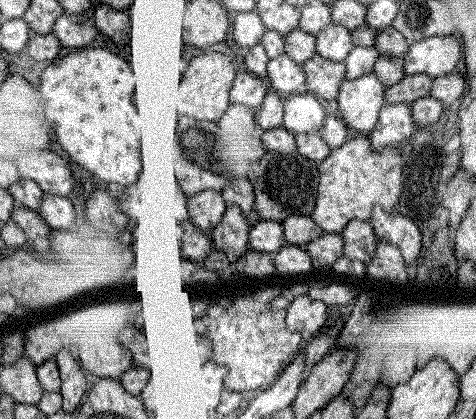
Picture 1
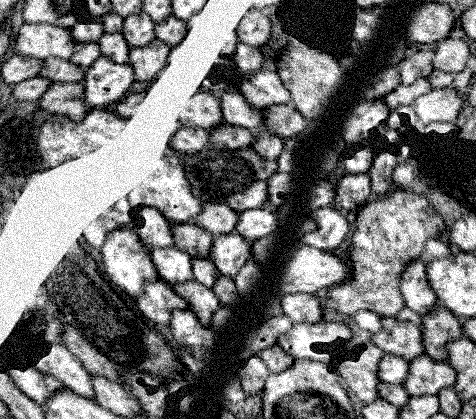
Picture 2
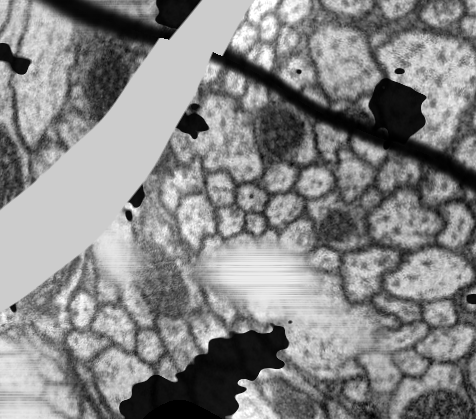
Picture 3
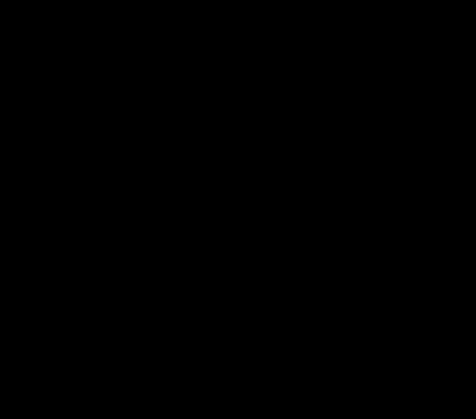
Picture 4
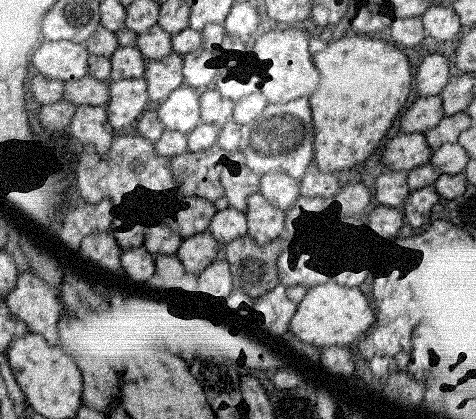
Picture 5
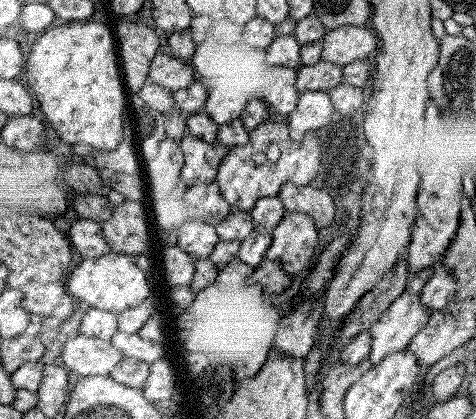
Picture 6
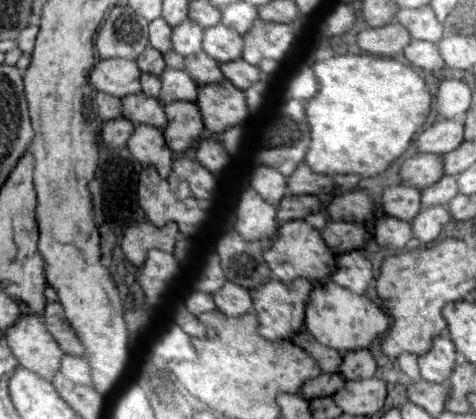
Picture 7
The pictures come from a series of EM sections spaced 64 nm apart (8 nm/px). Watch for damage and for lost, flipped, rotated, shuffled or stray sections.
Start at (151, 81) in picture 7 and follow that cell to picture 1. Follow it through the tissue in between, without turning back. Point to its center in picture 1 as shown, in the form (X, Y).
(389, 70)

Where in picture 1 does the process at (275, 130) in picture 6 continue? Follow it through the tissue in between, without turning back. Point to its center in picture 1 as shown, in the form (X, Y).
(350, 180)

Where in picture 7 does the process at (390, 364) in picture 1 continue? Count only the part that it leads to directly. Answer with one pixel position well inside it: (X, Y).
(73, 367)

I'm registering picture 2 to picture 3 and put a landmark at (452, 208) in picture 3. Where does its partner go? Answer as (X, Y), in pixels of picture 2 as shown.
(327, 213)

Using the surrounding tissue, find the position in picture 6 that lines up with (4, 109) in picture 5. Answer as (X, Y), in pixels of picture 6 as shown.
(404, 91)

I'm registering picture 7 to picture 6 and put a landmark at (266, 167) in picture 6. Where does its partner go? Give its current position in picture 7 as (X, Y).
(191, 208)

